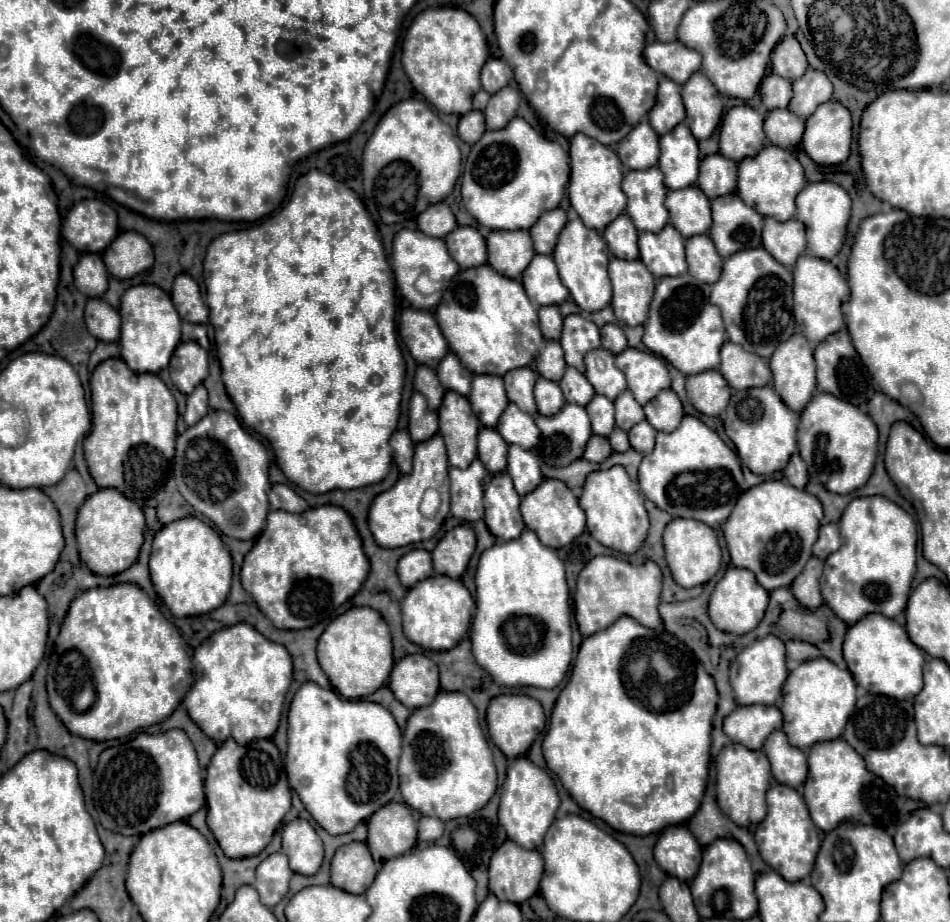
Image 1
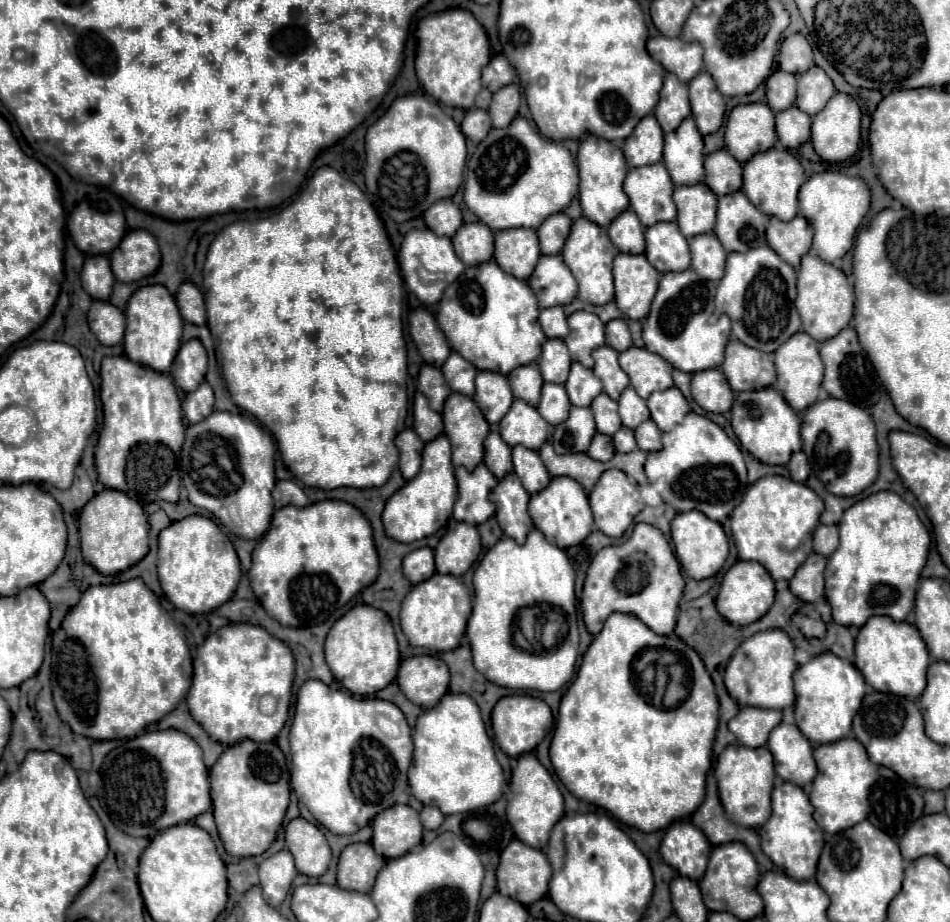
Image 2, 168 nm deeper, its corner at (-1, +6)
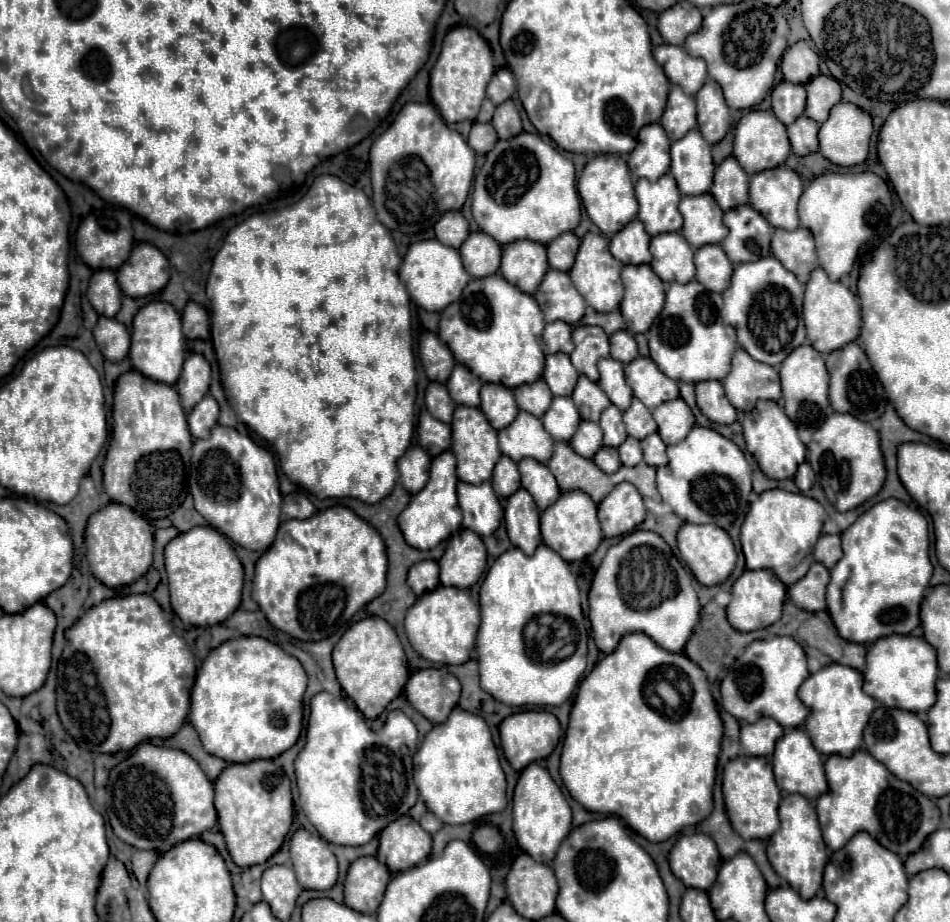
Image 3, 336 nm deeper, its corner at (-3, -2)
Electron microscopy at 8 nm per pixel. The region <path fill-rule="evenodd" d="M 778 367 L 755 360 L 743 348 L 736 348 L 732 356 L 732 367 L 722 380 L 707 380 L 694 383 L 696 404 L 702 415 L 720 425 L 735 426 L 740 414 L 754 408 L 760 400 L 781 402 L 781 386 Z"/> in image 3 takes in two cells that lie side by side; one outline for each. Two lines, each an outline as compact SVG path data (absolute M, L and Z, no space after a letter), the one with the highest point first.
M738 347L722 385L730 402L741 414L754 408L760 400L781 402L779 379L778 367L755 360Z
M722 380L700 381L694 385L696 404L704 417L720 425L739 423L740 413L727 397Z

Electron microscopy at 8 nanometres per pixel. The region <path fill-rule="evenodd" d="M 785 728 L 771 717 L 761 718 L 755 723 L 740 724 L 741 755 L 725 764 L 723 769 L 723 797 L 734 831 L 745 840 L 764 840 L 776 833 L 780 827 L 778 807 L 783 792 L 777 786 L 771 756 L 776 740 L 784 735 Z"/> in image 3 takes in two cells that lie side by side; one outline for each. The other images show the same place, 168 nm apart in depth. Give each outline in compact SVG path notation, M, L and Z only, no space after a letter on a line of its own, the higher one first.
M771 717L761 718L755 723L740 724L741 754L754 757L771 757L776 740L784 735L785 728Z
M741 754L725 764L723 769L723 797L734 831L745 840L764 840L780 827L778 807L783 792L777 786L771 757L754 757Z

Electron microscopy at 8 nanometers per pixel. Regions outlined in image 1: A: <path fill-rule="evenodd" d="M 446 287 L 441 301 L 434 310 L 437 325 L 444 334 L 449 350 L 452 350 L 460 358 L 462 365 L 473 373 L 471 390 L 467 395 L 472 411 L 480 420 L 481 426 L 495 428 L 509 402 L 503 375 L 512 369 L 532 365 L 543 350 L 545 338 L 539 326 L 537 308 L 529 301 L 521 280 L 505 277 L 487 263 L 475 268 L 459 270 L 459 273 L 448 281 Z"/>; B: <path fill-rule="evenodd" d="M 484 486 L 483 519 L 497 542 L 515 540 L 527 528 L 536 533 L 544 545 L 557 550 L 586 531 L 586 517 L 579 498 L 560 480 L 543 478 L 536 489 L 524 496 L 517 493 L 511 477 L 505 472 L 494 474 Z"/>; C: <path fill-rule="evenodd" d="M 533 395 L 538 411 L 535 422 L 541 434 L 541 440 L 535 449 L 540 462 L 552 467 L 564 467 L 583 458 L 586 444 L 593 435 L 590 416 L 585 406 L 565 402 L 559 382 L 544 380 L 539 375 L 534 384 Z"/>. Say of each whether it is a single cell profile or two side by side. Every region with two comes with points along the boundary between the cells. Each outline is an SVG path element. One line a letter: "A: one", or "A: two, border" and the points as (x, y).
A: two, border (473, 374), (486, 372), (502, 378)
B: two, border (521, 496), (518, 507), (525, 527)
C: two, border (565, 402), (555, 413), (548, 415), (538, 413)

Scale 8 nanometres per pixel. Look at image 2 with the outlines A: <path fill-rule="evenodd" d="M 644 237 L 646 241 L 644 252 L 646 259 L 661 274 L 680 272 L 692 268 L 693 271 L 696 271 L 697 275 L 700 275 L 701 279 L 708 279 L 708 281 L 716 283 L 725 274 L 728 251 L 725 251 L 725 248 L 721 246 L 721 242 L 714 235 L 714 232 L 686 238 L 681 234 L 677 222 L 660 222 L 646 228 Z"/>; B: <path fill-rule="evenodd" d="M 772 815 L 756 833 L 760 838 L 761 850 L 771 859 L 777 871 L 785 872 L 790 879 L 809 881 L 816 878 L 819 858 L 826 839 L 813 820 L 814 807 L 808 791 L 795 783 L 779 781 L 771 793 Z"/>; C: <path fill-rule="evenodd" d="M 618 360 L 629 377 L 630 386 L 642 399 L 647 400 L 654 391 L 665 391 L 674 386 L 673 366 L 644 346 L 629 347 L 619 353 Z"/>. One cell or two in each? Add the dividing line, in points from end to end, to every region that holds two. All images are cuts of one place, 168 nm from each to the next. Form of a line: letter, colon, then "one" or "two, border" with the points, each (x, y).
A: two, border (688, 238), (689, 253), (690, 267)
B: one
C: one

